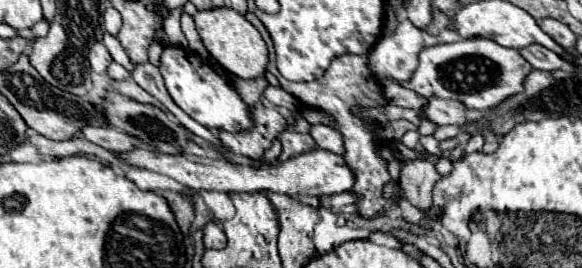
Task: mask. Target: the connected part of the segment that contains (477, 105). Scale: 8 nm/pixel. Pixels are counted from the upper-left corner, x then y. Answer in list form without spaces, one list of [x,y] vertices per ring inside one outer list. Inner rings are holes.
[[[469,38],[457,44],[423,48],[419,54],[419,68],[403,86],[419,92],[425,98],[453,98],[465,102],[469,110],[487,110],[499,106],[505,102],[505,98],[519,94],[531,70],[533,68],[529,62],[525,62],[525,58],[521,58],[517,48],[497,46],[497,42],[489,38]]]

